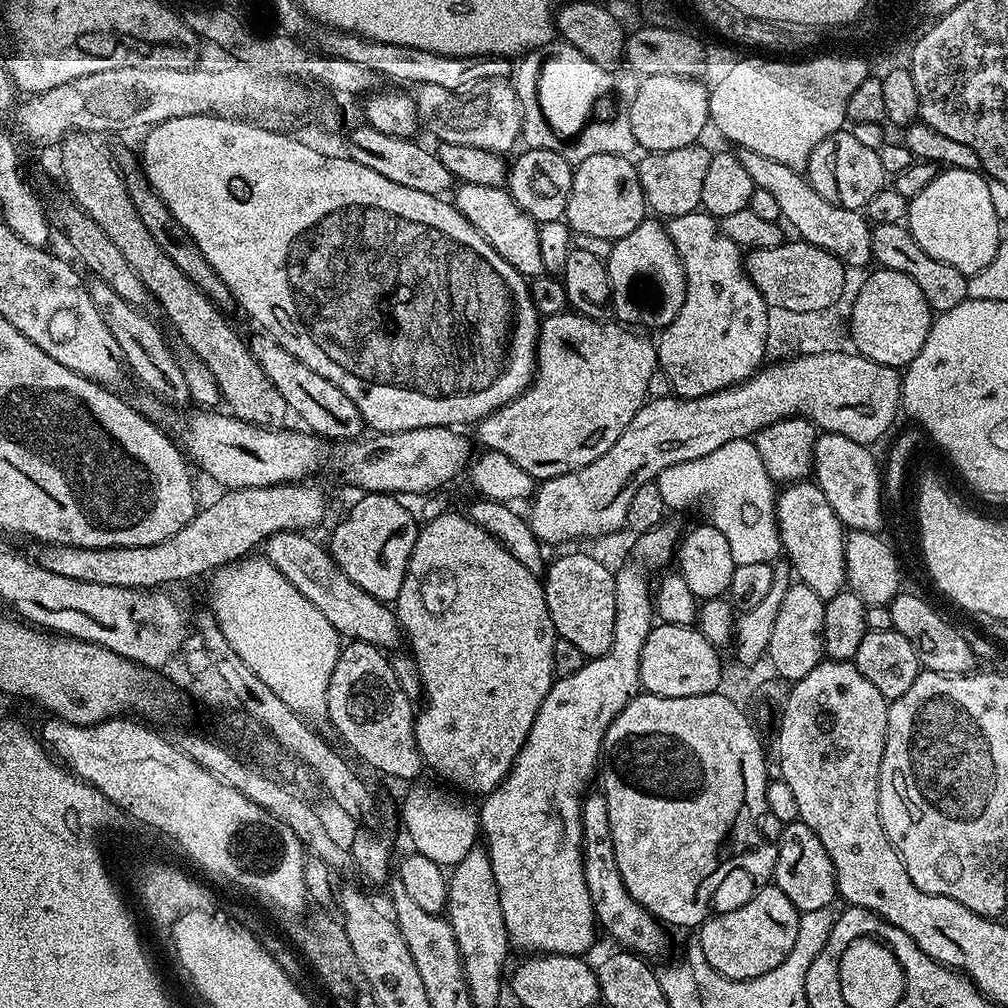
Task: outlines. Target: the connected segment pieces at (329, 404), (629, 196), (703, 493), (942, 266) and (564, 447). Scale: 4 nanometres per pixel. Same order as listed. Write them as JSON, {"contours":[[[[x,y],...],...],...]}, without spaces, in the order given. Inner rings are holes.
{"contours":[[[[256,330],[252,340],[250,336],[247,341],[247,346],[252,351],[258,366],[266,374],[266,378],[270,378],[270,382],[278,390],[278,394],[282,394],[282,398],[286,398],[289,413],[293,417],[297,416],[304,423],[301,425],[307,431],[333,442],[357,439],[363,433],[360,431],[365,431],[366,425],[358,406],[354,406],[354,402],[350,402],[350,398],[346,398],[346,394],[342,394],[342,390],[338,390],[338,386],[334,386],[334,382],[322,378],[322,374],[314,374],[314,370],[310,370],[310,366],[298,362],[298,358],[294,358],[294,354],[287,352],[267,332]]],[[[590,154],[590,158],[575,165],[564,220],[577,237],[589,236],[592,240],[615,242],[626,238],[634,226],[646,219],[646,205],[636,164],[628,159],[627,155]]],[[[751,439],[726,442],[714,454],[697,460],[666,466],[655,484],[662,493],[665,509],[688,508],[692,500],[701,500],[708,507],[710,523],[726,538],[730,554],[737,564],[766,562],[772,564],[781,555],[780,531],[776,525],[777,489]]],[[[878,224],[871,229],[872,238],[872,260],[879,267],[898,270],[910,278],[922,290],[926,302],[931,306],[933,313],[939,314],[946,310],[954,310],[962,301],[968,297],[968,279],[954,266],[946,266],[946,262],[938,262],[938,258],[930,258],[918,242],[914,242],[911,232],[904,224]]],[[[571,310],[541,319],[540,337],[536,340],[536,371],[532,373],[531,384],[519,396],[513,398],[509,404],[494,410],[488,416],[483,416],[475,425],[476,436],[484,443],[485,449],[504,454],[518,467],[521,467],[526,474],[532,476],[534,481],[539,482],[561,476],[567,472],[577,472],[579,468],[590,466],[590,462],[594,462],[594,458],[602,458],[602,454],[606,454],[606,450],[610,450],[610,446],[614,446],[614,442],[618,442],[622,430],[626,430],[626,426],[630,426],[630,418],[634,418],[634,414],[638,414],[638,410],[646,402],[646,397],[649,395],[650,376],[658,370],[658,361],[656,359],[656,344],[644,337],[647,335],[619,322],[608,323],[593,320],[591,316],[581,316]]]]}

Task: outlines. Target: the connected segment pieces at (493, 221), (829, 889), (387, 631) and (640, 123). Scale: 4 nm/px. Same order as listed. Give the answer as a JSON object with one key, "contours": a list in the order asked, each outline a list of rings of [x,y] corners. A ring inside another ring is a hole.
{"contours":[[[[457,183],[454,188],[454,203],[457,210],[472,223],[474,230],[478,230],[478,234],[482,234],[482,238],[486,238],[486,242],[490,242],[490,246],[494,246],[494,250],[498,250],[498,254],[502,254],[502,258],[506,258],[506,262],[514,266],[514,270],[518,270],[526,278],[545,275],[539,246],[539,227],[530,218],[530,214],[516,205],[507,187]]],[[[793,822],[781,830],[778,837],[774,884],[782,890],[782,894],[786,894],[786,898],[790,898],[790,902],[799,913],[832,908],[837,903],[834,862],[830,862],[826,846],[822,846],[818,834],[814,834],[810,826]]],[[[298,530],[276,532],[265,541],[265,557],[308,602],[325,615],[343,639],[364,641],[381,650],[397,649],[396,646],[402,642],[402,629],[395,611],[385,601],[374,599],[350,582],[331,553],[306,536],[309,535]]],[[[646,76],[636,85],[634,102],[630,106],[630,130],[634,132],[637,145],[645,153],[678,150],[682,146],[690,146],[701,139],[700,135],[710,124],[708,114],[709,85],[703,84],[703,79],[690,76]]]]}

